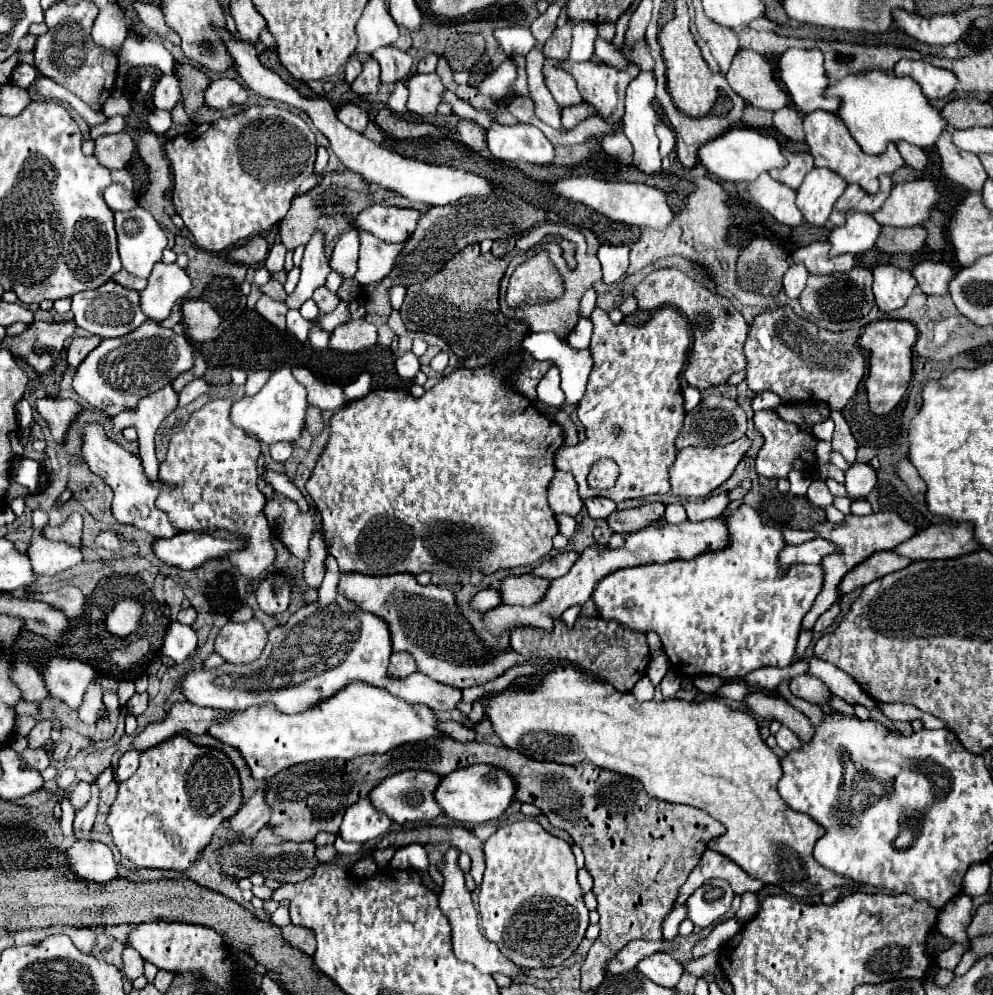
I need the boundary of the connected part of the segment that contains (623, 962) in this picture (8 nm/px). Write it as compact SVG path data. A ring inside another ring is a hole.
M633 940L619 952L619 956L615 956L615 960L611 960L611 964L607 966L607 972L629 972L645 956L651 956L655 952L669 952L669 950L677 950L677 948L679 948L679 944L675 940L659 940L659 942Z

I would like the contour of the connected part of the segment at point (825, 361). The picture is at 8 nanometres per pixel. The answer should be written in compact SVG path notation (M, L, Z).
M779 306L775 310L759 314L751 328L745 342L747 352L747 384L753 392L775 392L781 402L793 404L793 402L825 402L831 406L831 410L843 410L847 402L855 396L857 386L863 378L863 372L867 372L867 352L859 348L859 328L849 328L841 332L825 330L807 318L797 316L789 306Z

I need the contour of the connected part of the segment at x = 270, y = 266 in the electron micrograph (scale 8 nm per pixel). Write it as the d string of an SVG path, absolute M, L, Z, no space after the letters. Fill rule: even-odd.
M281 242L273 244L273 248L269 250L269 254L267 254L267 258L265 258L265 268L269 270L269 274L271 274L271 276L283 270L285 252L287 252L287 248L283 248L283 244L281 244Z

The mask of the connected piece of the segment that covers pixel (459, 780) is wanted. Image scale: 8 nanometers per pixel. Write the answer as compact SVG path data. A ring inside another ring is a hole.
M473 764L459 768L445 776L437 788L437 802L443 806L445 814L457 822L481 824L501 816L515 798L515 780L503 768L493 764Z

